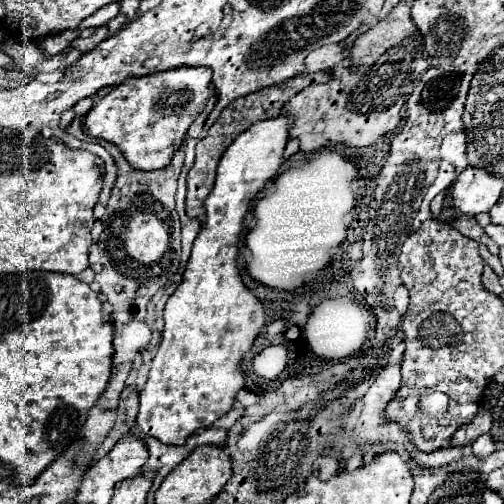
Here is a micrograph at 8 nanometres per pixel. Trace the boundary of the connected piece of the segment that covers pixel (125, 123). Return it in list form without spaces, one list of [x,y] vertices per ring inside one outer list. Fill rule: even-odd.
[[[188,65],[166,69],[164,73],[128,77],[104,97],[96,97],[94,107],[86,115],[86,127],[92,137],[114,143],[134,169],[162,169],[174,157],[192,121],[206,107],[206,99],[212,93],[210,79],[212,71],[208,67]]]

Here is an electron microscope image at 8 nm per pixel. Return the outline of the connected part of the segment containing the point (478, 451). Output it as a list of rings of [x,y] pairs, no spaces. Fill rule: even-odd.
[[[482,435],[482,437],[478,437],[472,443],[472,451],[474,451],[474,457],[486,459],[486,457],[490,457],[496,451],[496,445],[494,445],[494,441],[492,441],[490,435]]]

